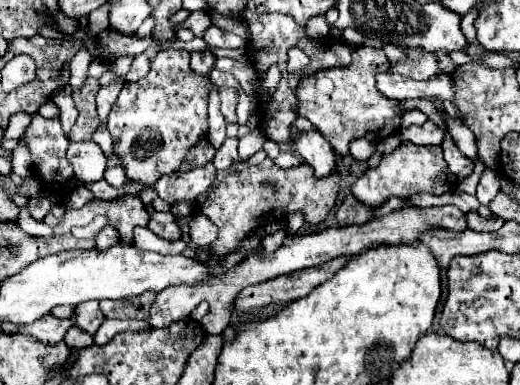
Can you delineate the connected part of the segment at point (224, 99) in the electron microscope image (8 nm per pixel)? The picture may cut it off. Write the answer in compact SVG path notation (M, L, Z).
M220 88L220 112L224 114L226 122L236 122L236 104L238 104L238 90Z

